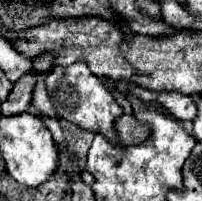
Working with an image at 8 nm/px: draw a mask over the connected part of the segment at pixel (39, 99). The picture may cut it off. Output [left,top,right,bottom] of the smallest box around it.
[32,75,60,119]

